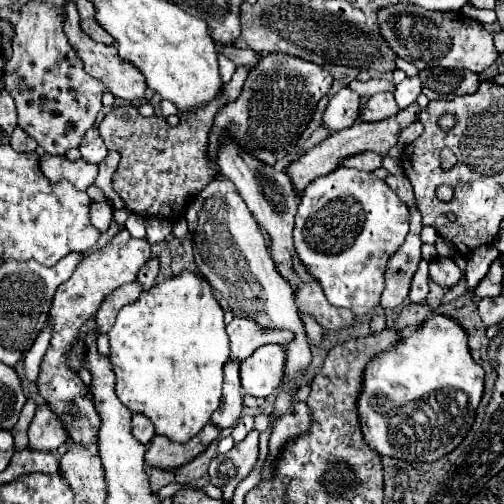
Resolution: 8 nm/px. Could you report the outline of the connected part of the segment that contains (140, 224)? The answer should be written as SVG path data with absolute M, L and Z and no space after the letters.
M130 213L128 221L126 221L126 229L134 235L134 237L144 237L146 229L144 229L144 219L136 213Z

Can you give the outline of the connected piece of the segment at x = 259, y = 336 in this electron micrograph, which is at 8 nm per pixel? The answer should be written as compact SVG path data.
M234 317L226 325L226 333L230 337L230 359L234 361L244 361L250 357L258 347L266 343L286 343L292 339L290 331L272 331L272 329L262 329L250 319L240 319Z

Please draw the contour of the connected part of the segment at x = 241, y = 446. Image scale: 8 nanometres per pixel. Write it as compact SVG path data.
M250 431L248 437L236 443L226 455L218 455L210 463L210 481L224 491L224 501L232 499L236 485L254 469L258 459L258 439L260 431Z

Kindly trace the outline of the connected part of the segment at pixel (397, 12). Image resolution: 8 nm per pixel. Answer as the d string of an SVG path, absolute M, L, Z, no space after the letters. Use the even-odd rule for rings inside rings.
M398 3L378 11L378 31L382 39L388 43L388 47L396 51L398 57L406 59L418 69L450 67L482 73L500 57L500 53L494 47L492 35L482 27L482 23L466 17L462 11L428 11L412 3ZM428 63L456 63L456 65L428 65Z

